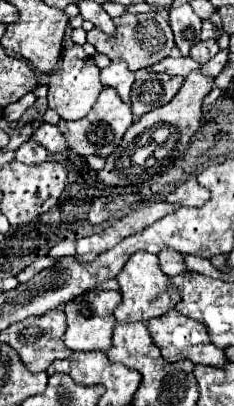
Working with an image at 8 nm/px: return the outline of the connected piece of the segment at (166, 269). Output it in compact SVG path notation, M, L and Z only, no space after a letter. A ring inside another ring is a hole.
M161 249L159 251L159 261L161 261L161 269L167 277L175 277L179 271L181 273L185 271L185 259L175 249Z

